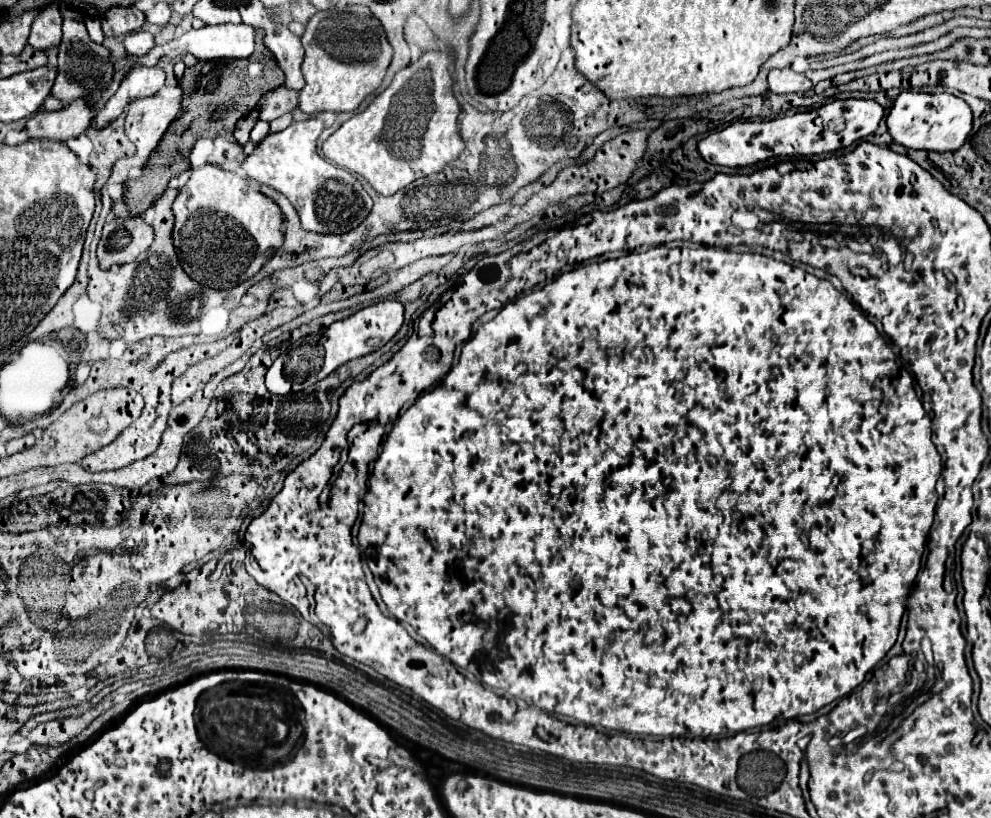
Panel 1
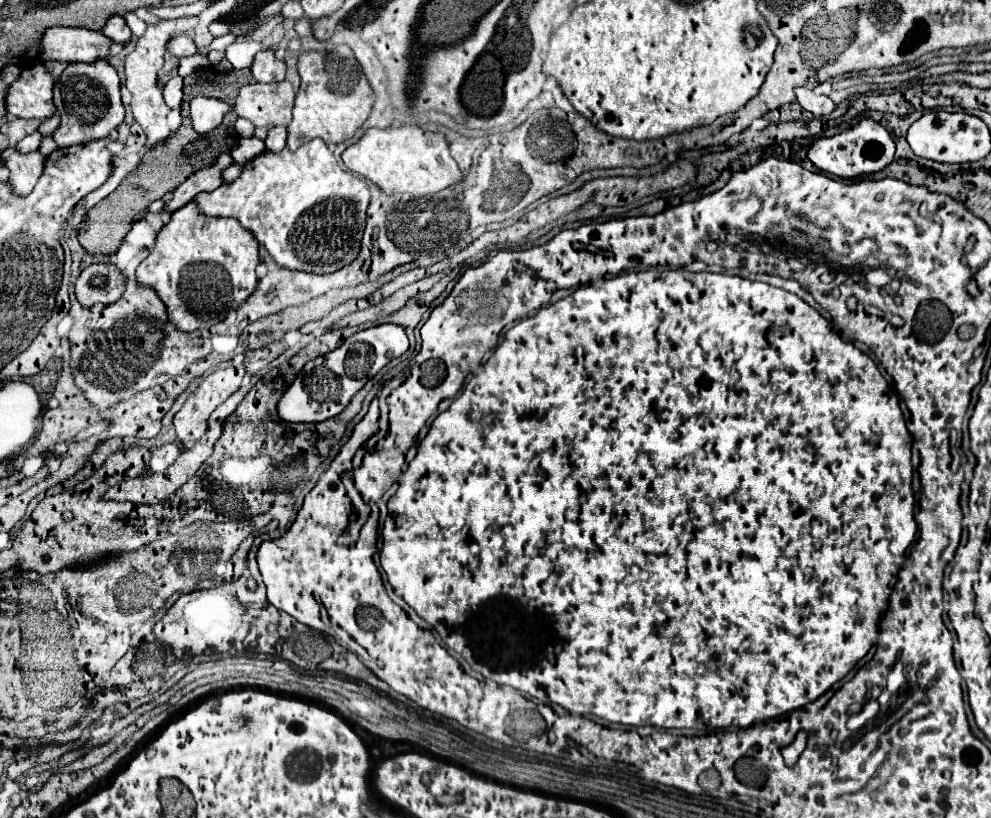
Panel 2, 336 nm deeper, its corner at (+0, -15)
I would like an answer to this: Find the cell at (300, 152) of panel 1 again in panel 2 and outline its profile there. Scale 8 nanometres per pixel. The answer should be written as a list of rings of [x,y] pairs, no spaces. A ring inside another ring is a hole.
[[[313,139],[297,151],[289,151],[287,147],[277,153],[263,151],[243,167],[241,175],[233,183],[221,185],[209,193],[199,193],[193,201],[207,217],[237,219],[241,227],[255,235],[279,267],[323,275],[349,265],[359,255],[365,231],[365,211],[369,205],[369,187],[357,175],[343,171],[321,139]]]

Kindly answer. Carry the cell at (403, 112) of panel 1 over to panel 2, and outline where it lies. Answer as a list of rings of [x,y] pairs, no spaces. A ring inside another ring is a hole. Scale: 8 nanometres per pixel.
[[[419,127],[367,129],[365,135],[341,155],[345,167],[371,179],[387,195],[409,193],[415,197],[433,195],[463,179],[455,159],[449,155],[449,143],[441,133],[427,133]]]

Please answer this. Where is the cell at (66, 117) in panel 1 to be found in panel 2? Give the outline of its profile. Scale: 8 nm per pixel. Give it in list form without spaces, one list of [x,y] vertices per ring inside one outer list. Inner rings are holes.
[[[9,151],[5,155],[5,165],[9,169],[9,187],[13,195],[29,195],[35,187],[35,183],[41,177],[45,157],[39,151],[33,153],[19,153],[19,151]]]

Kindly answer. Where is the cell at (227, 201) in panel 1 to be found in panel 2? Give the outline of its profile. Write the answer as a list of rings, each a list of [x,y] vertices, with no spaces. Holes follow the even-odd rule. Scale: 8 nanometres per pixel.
[[[191,201],[177,209],[161,229],[149,257],[137,267],[137,285],[157,289],[165,303],[167,319],[183,333],[211,327],[237,309],[257,285],[255,267],[259,265],[259,243],[241,227],[239,221],[205,217]]]

